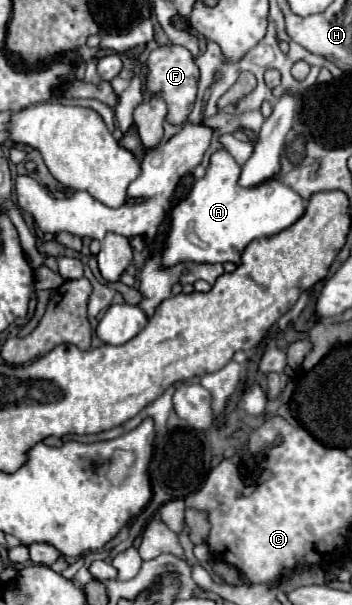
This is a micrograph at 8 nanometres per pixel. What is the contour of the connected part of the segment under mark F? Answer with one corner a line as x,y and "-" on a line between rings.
164,45
150,53
148,57
148,91
160,93
168,105
166,121
172,125
184,125
190,115
190,105
196,101
196,89
198,89
198,67
192,59
192,55
178,45

